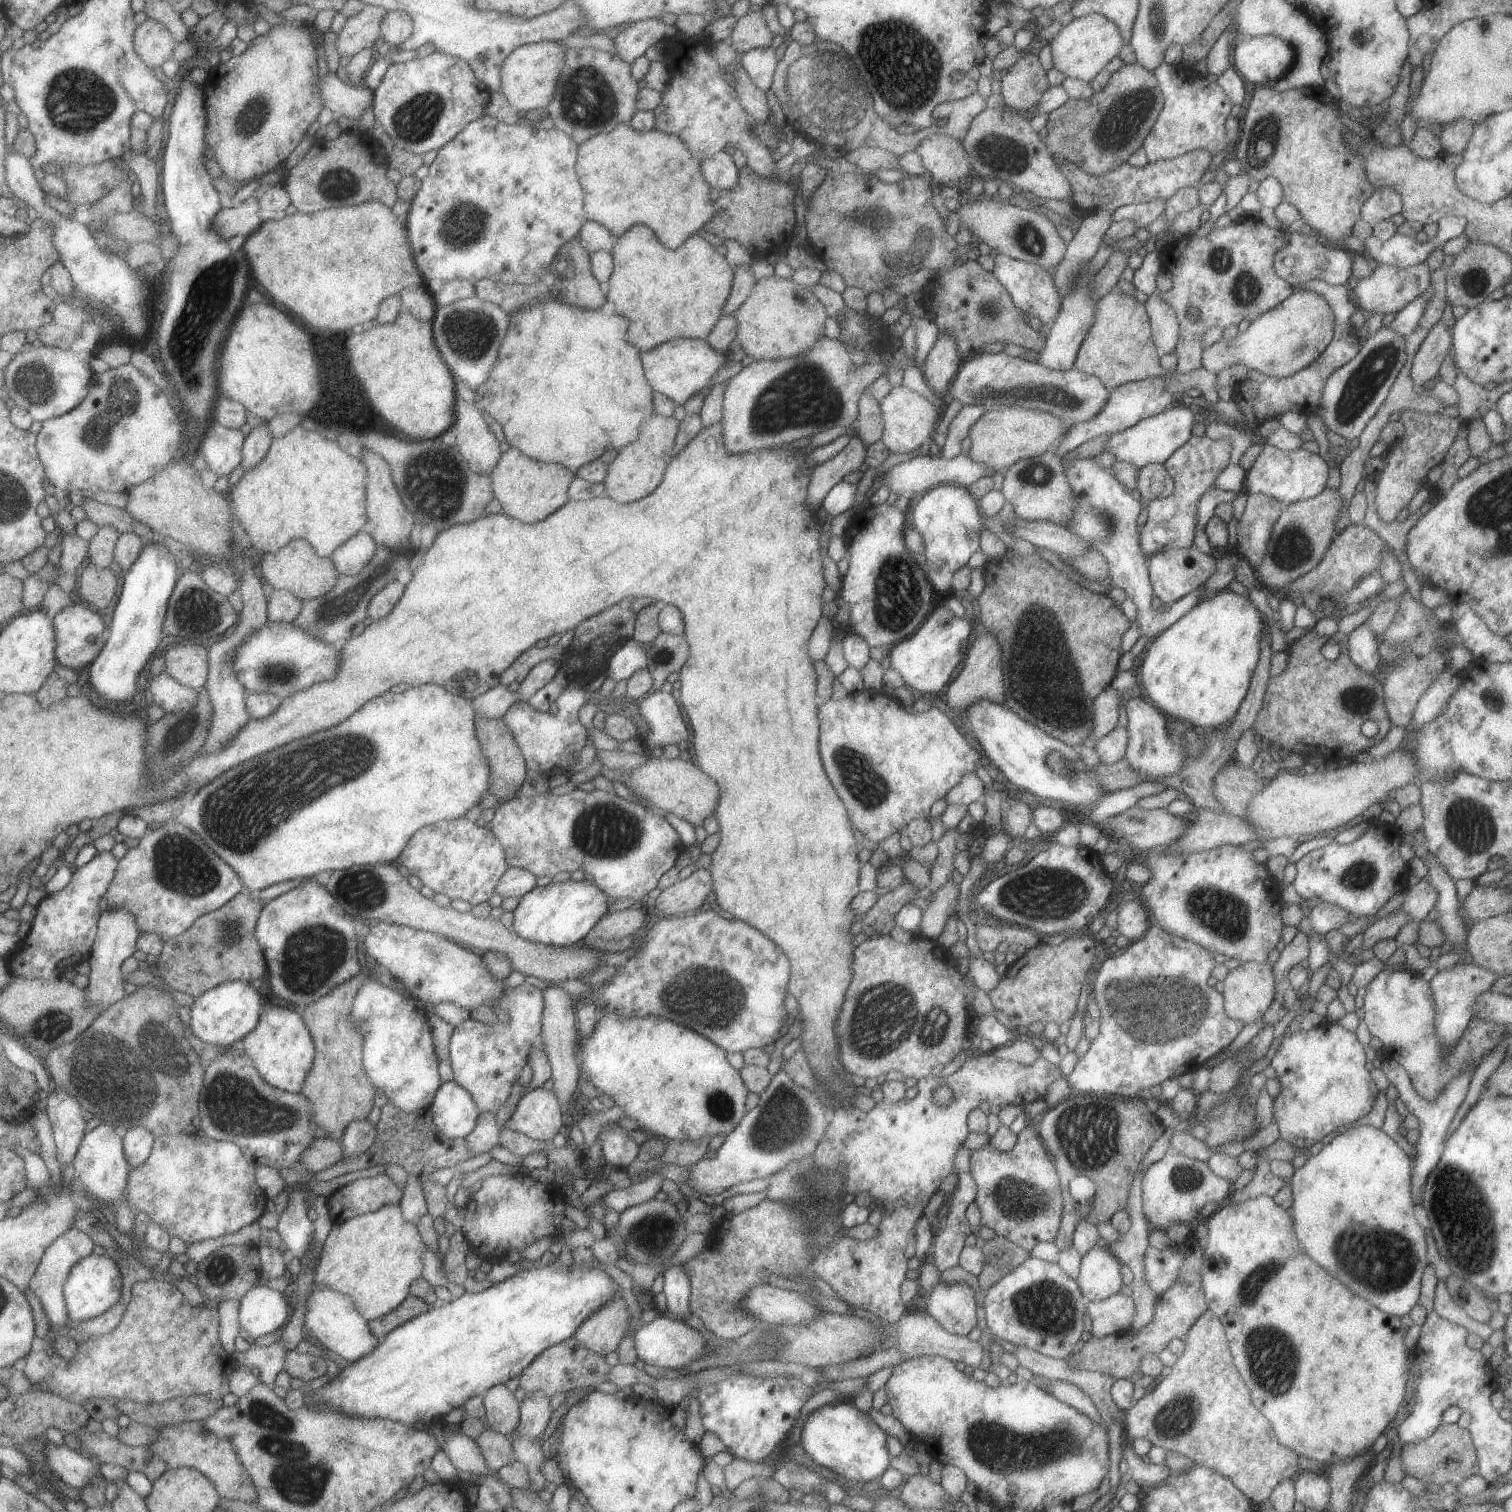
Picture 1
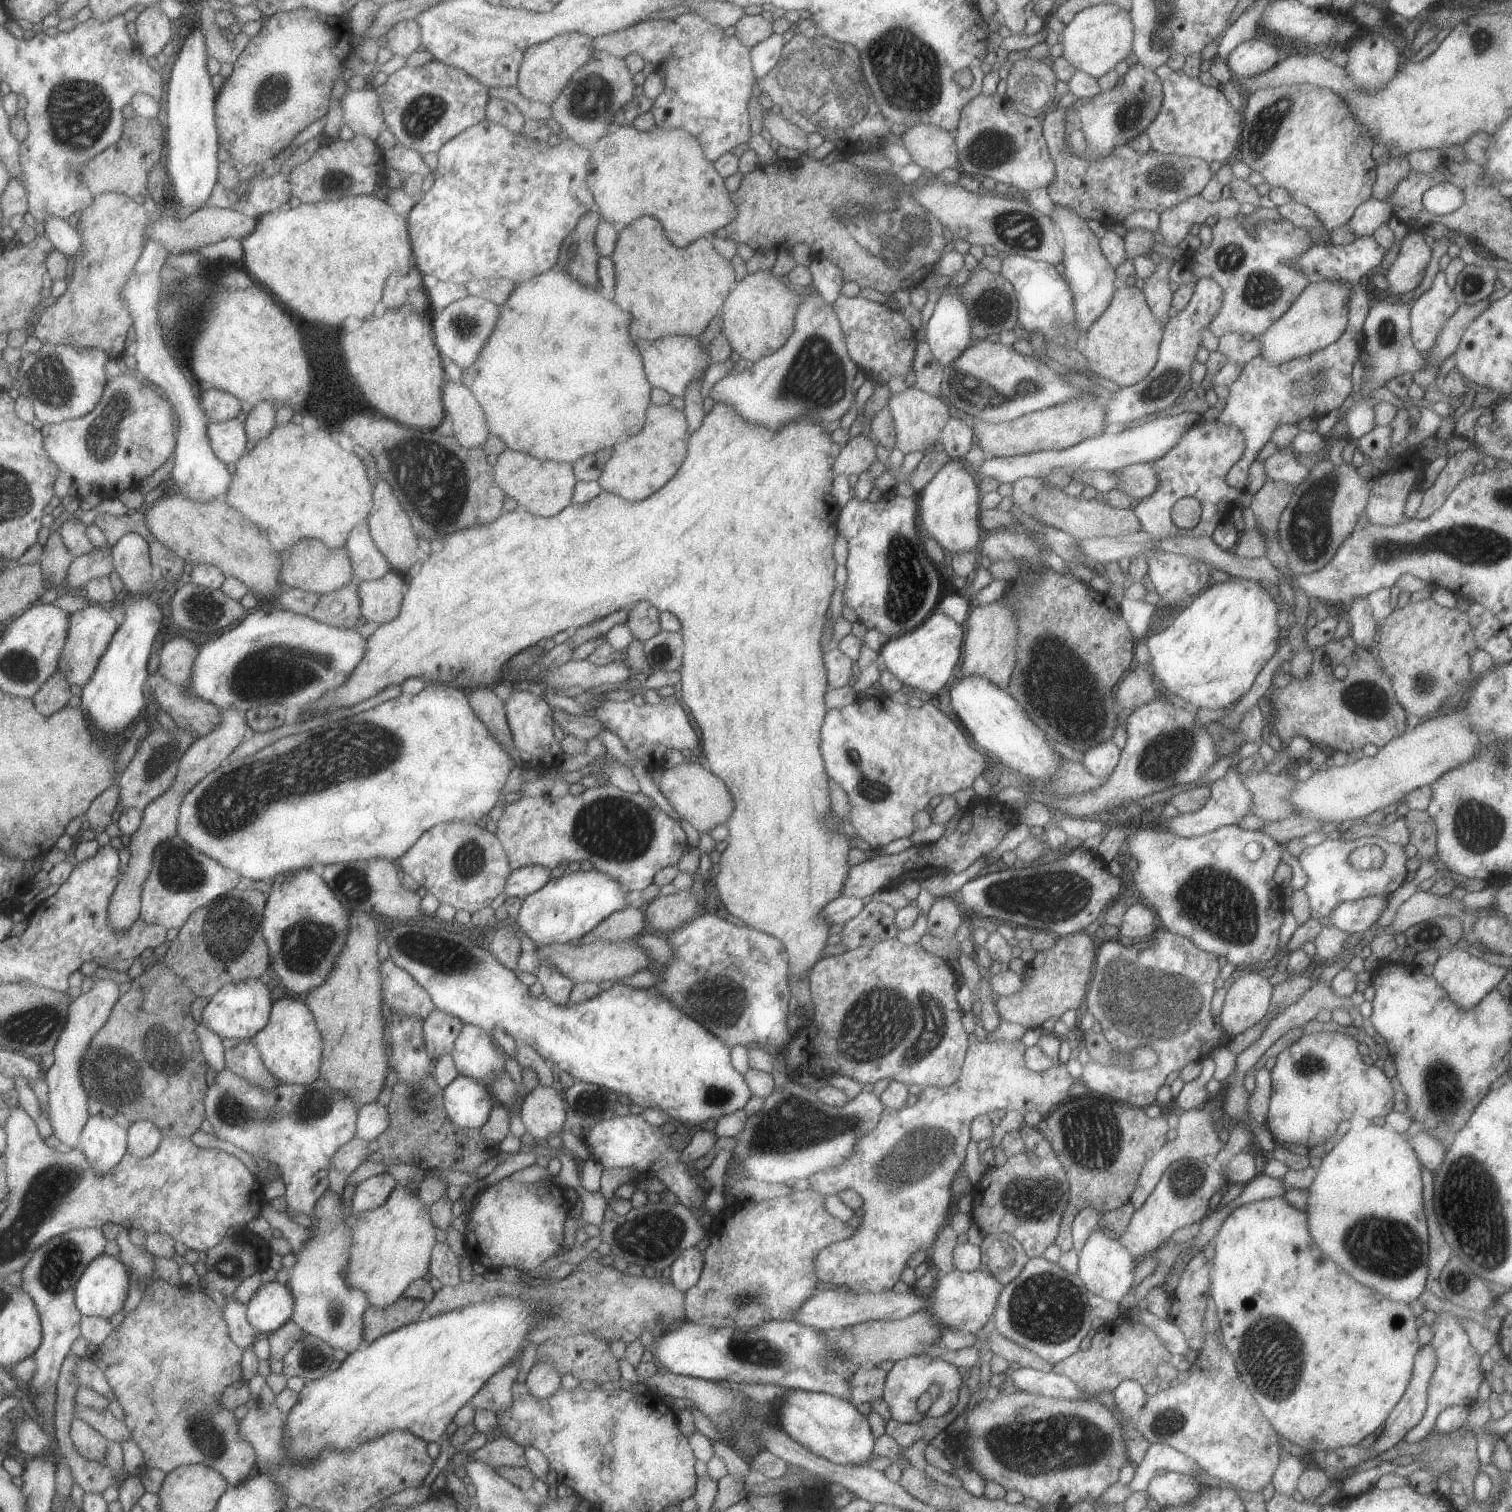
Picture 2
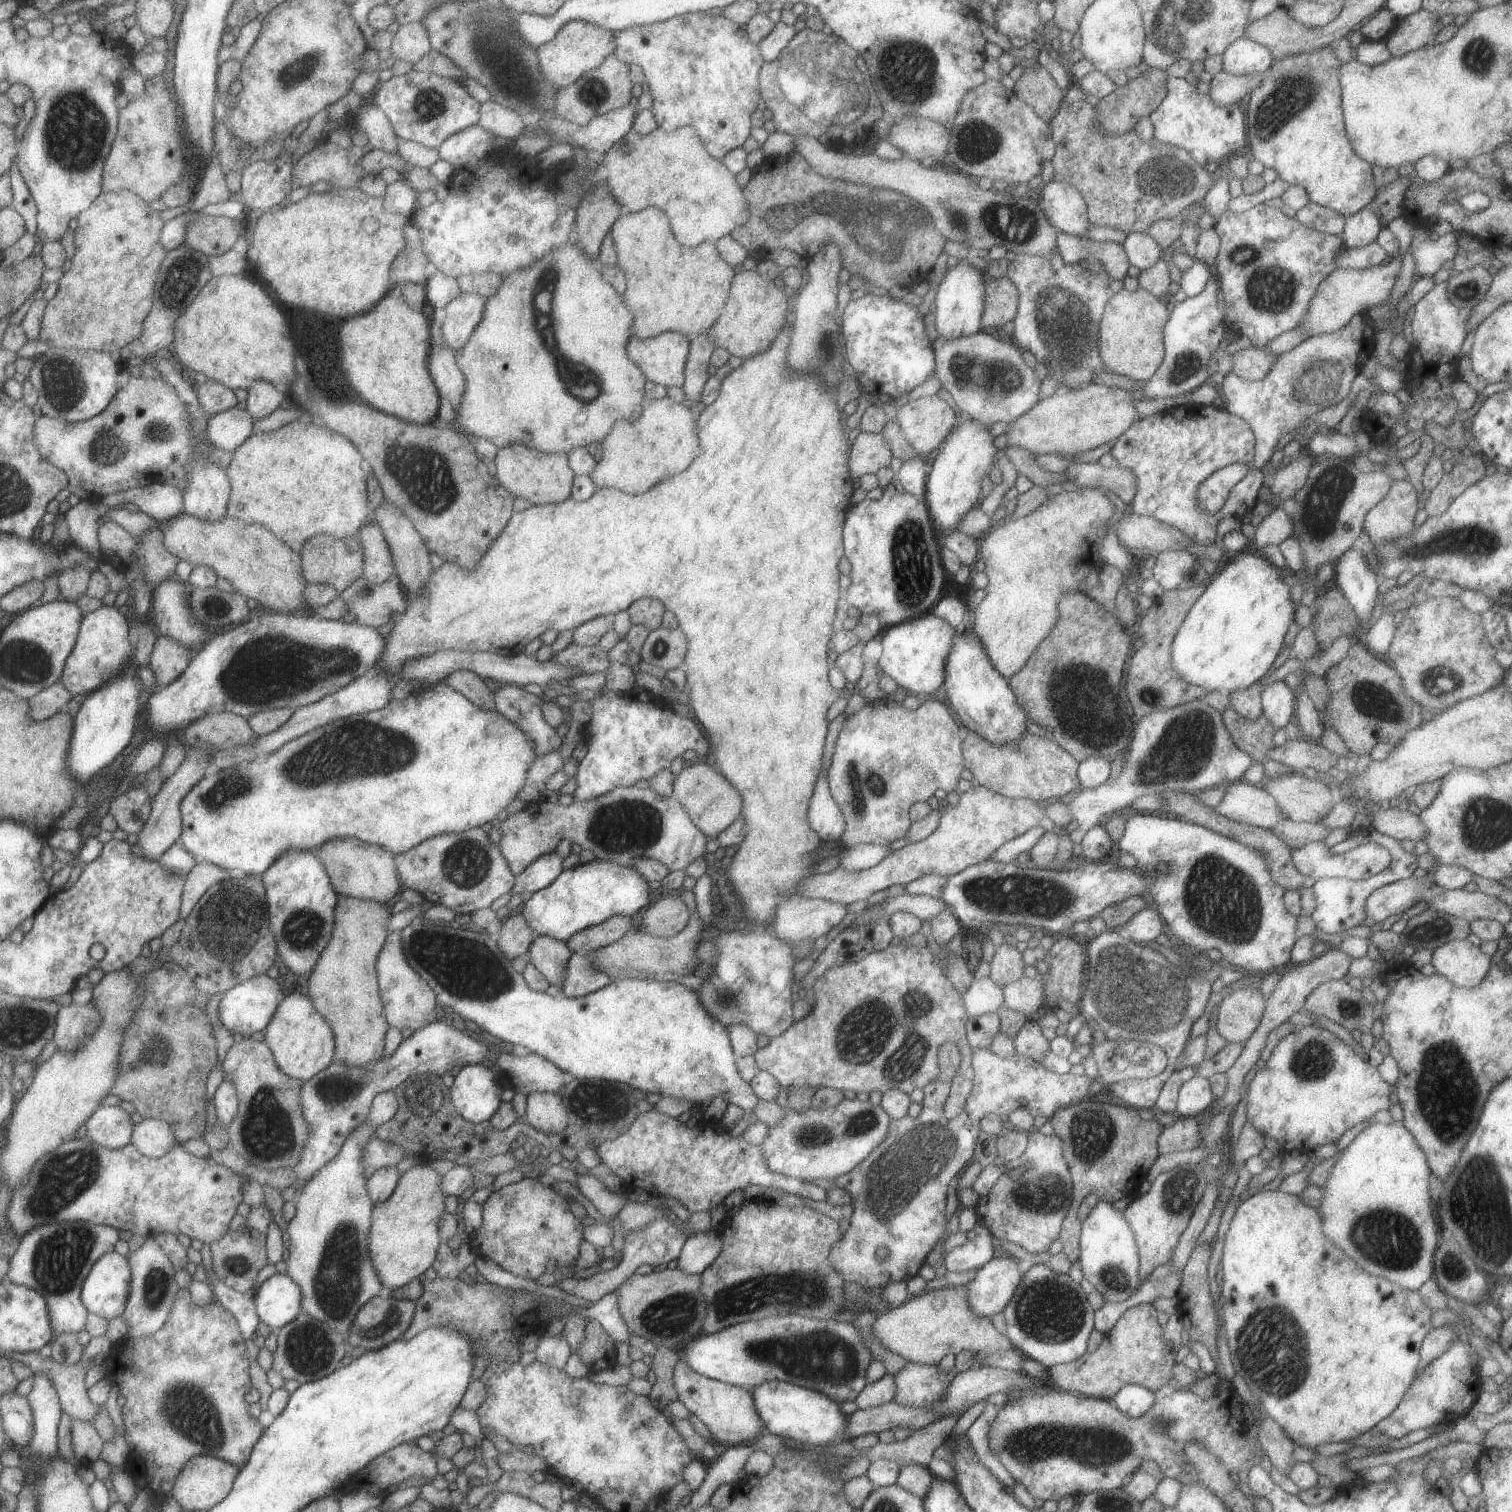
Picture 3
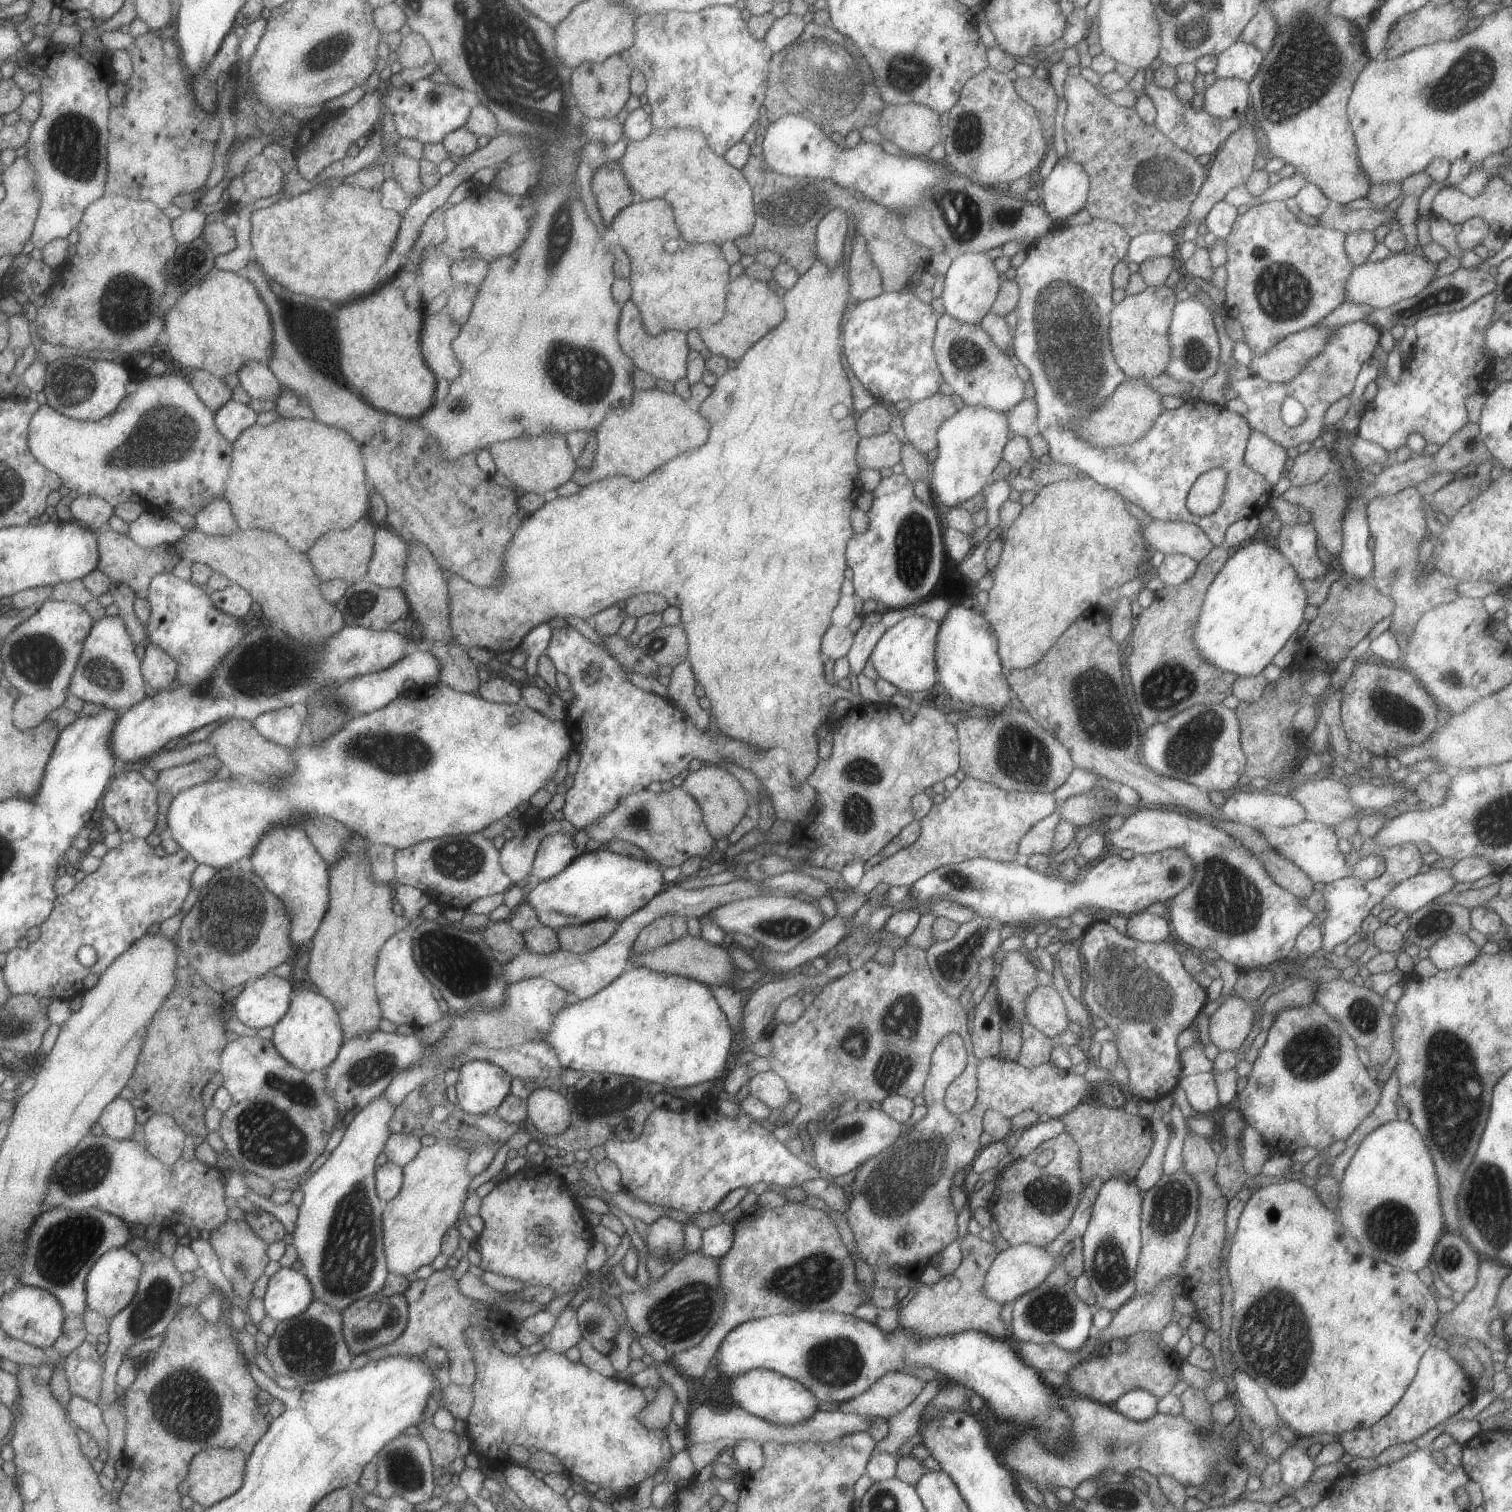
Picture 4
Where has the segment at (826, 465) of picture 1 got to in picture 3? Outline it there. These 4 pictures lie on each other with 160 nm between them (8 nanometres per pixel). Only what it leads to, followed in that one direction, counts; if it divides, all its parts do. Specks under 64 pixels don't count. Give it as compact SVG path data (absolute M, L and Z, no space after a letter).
M857 430L851 439L848 469L852 477L875 473L879 468L889 467L892 452L881 433Z

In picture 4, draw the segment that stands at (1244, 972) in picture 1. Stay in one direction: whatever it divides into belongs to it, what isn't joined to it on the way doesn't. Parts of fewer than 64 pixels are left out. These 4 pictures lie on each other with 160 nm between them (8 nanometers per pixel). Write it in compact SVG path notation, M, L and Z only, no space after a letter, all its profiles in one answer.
M1242 997L1227 999L1208 1018L1209 1040L1219 1051L1237 1051L1253 1029L1254 1012Z

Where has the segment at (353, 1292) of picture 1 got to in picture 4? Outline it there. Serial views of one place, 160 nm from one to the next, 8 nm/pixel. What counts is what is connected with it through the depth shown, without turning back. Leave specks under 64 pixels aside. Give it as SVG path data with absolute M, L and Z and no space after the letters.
M437 1139L429 1146L422 1146L406 1165L402 1166L400 1191L395 1198L387 1201L383 1207L383 1246L386 1250L387 1266L393 1274L410 1277L421 1265L431 1265L440 1254L443 1235L449 1227L459 1221L459 1210L469 1196L467 1186L472 1176L466 1171L469 1153L465 1146L447 1140Z

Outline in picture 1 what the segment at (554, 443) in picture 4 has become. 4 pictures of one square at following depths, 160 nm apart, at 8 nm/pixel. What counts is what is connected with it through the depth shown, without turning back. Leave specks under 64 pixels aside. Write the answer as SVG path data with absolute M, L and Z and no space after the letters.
M505 447L489 472L492 491L502 507L501 512L524 523L539 522L555 512L568 498L568 486L575 476L570 470L555 463L539 462L527 458L520 450Z

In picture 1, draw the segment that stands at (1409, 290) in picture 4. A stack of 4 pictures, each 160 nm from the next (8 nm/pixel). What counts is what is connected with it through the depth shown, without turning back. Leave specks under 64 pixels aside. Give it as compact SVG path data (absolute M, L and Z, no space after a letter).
M1299 289L1293 291L1275 308L1260 314L1249 323L1244 332L1238 332L1230 341L1219 339L1202 350L1202 367L1211 373L1237 363L1271 378L1280 379L1295 374L1322 354L1334 331L1334 316L1320 294Z

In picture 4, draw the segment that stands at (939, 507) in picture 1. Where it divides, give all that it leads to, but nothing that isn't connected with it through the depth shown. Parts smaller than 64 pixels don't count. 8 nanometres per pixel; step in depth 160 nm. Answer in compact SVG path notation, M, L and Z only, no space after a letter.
M963 405L937 429L937 456L931 464L928 477L930 489L942 506L953 507L963 502L990 483L991 471L1002 459L1002 450L1007 442L1008 422L1006 414L983 405Z

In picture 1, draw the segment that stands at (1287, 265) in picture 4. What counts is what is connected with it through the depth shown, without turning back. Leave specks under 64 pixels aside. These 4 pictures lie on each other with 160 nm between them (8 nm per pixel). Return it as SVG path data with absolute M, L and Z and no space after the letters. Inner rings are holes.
M1243 216L1231 224L1211 229L1207 236L1198 238L1193 235L1181 237L1173 245L1168 245L1160 252L1163 270L1172 276L1172 287L1162 293L1161 298L1173 309L1178 322L1179 338L1176 342L1178 358L1176 371L1185 374L1202 367L1201 335L1206 328L1215 327L1223 330L1229 325L1237 325L1241 320L1253 320L1260 314L1275 308L1292 293L1292 285L1283 280L1273 268L1273 255L1286 243L1286 234L1279 229L1268 227L1255 216ZM1195 308L1197 315L1189 319L1187 310Z

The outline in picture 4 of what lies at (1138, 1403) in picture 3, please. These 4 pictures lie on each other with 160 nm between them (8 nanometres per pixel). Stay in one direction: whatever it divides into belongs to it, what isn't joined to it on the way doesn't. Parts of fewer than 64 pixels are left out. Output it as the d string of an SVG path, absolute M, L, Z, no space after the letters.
M1133 1389L1122 1394L1113 1404L1113 1408L1132 1421L1144 1421L1158 1412L1158 1398L1143 1389Z

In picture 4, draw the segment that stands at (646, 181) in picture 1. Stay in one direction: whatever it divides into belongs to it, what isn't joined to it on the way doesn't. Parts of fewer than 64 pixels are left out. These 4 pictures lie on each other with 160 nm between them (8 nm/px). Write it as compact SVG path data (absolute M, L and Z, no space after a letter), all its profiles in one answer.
M652 129L640 141L629 141L619 166L636 199L663 198L671 204L681 236L689 244L723 244L747 237L754 228L752 190L743 174L717 156L697 129Z

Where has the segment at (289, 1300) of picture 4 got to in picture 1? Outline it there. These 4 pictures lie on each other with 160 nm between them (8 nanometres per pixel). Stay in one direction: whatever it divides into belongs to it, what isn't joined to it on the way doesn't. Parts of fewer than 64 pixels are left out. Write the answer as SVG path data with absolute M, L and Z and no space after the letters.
M264 1283L253 1287L243 1298L240 1306L240 1325L243 1334L259 1338L279 1332L285 1326L292 1301L285 1294L268 1288Z

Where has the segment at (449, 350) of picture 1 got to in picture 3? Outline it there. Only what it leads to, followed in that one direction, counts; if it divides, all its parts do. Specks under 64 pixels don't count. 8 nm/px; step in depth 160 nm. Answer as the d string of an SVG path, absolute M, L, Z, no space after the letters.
M461 292L443 308L443 322L441 322L441 336L443 343L454 351L461 348L469 338L475 324L481 320L484 307L483 298L477 294Z

